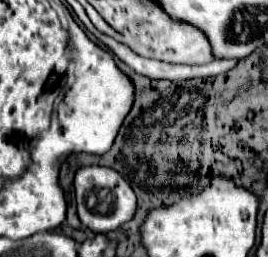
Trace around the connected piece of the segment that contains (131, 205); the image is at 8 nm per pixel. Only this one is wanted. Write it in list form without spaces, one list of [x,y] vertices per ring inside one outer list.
[[[88,165],[80,167],[74,173],[74,193],[76,193],[76,207],[80,221],[92,229],[94,233],[106,233],[118,229],[122,223],[130,221],[136,211],[136,195],[132,187],[118,175],[118,171],[110,167],[100,167],[100,165]]]

